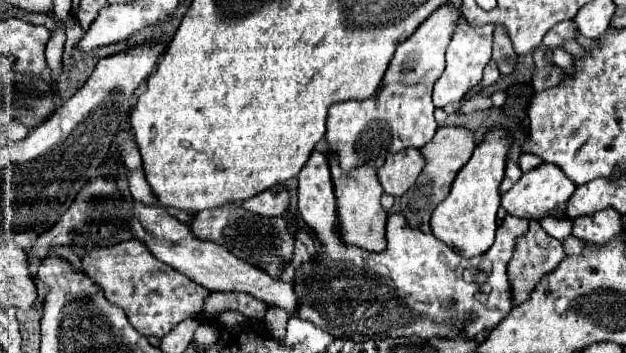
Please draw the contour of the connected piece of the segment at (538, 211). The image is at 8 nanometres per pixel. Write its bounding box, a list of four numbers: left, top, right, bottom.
[502,162,576,220]

